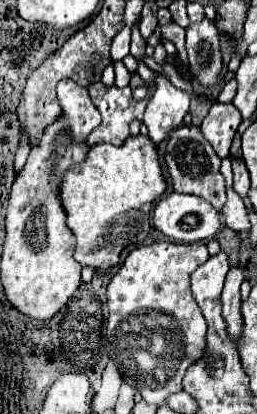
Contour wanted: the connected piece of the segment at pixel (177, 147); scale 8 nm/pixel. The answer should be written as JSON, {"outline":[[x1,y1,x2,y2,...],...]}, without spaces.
{"outline":[[182,125,176,131,172,131,168,141,166,141,166,147,164,147,164,161,166,161,168,175,172,179,172,189,176,193,186,191,186,193,194,193,198,197,204,197,218,211,224,207,226,187,224,187,224,177,220,175,222,159,218,159,218,155,214,153,212,145,204,139,200,127,196,127,196,125]]}

